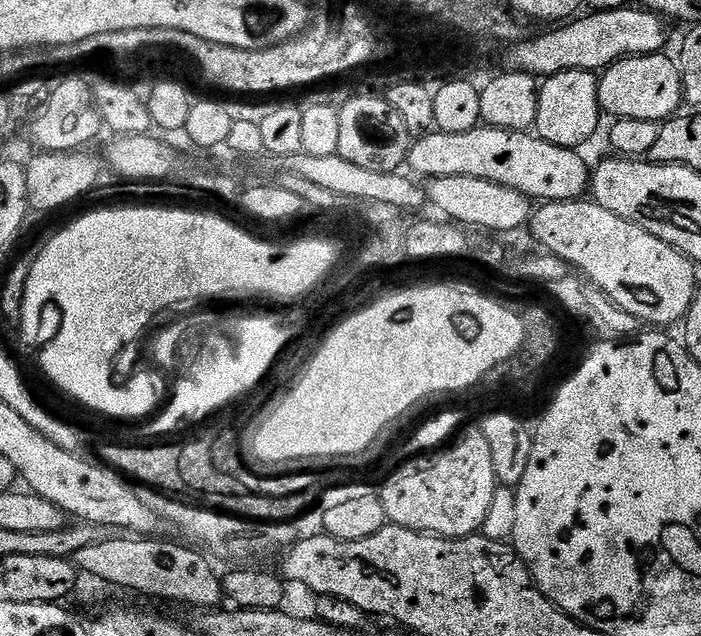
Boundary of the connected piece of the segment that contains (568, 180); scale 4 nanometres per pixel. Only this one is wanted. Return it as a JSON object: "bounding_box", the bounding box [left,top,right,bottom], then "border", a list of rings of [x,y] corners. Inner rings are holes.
{"bounding_box":[406,126,590,202],"border":[[[487,126],[475,128],[466,134],[446,134],[433,130],[417,140],[420,141],[417,144],[415,141],[409,147],[406,161],[407,171],[417,177],[486,178],[486,182],[510,186],[510,190],[523,192],[536,202],[578,200],[590,188],[590,168],[584,165],[577,149],[552,145],[528,130],[511,132]]]}

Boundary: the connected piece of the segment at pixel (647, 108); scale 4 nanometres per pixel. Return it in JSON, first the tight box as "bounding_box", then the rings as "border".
{"bounding_box":[598,55,684,122],"border":[[[667,55],[631,56],[628,60],[619,60],[603,69],[599,77],[598,98],[600,107],[609,117],[625,120],[626,118],[642,118],[663,122],[681,111],[680,104],[684,100],[684,86],[680,83],[680,70],[675,59],[667,60]]]}

